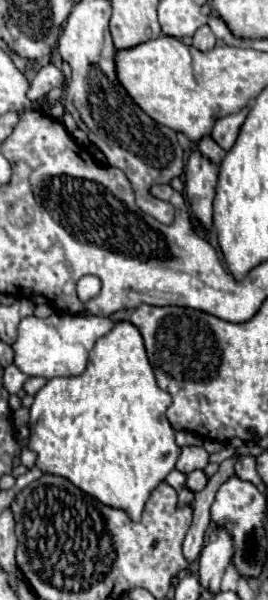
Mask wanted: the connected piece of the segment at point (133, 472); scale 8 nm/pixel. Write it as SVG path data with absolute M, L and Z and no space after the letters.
M120 321L108 335L94 343L88 367L82 375L54 377L36 393L30 407L28 447L38 453L36 467L44 473L62 475L100 503L124 509L134 521L140 521L144 503L152 489L166 479L180 457L180 447L174 441L174 429L166 417L170 403L170 393L156 385L140 331L130 321Z

